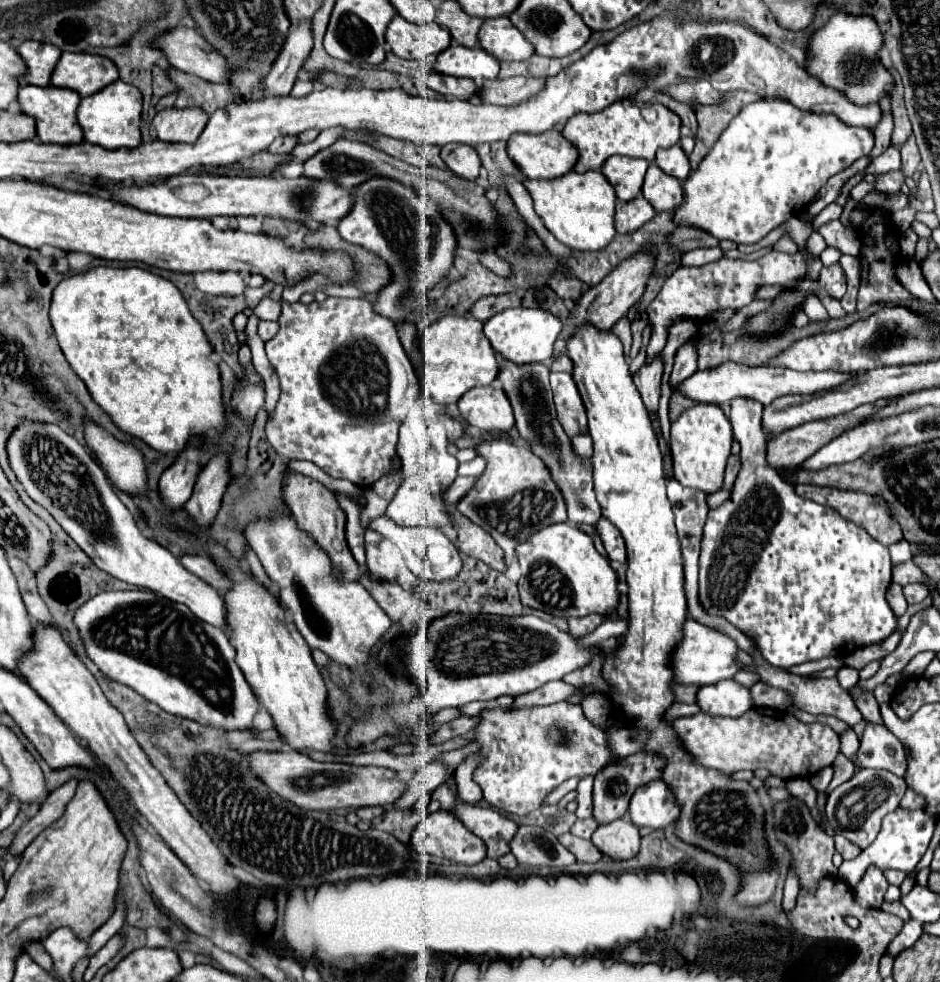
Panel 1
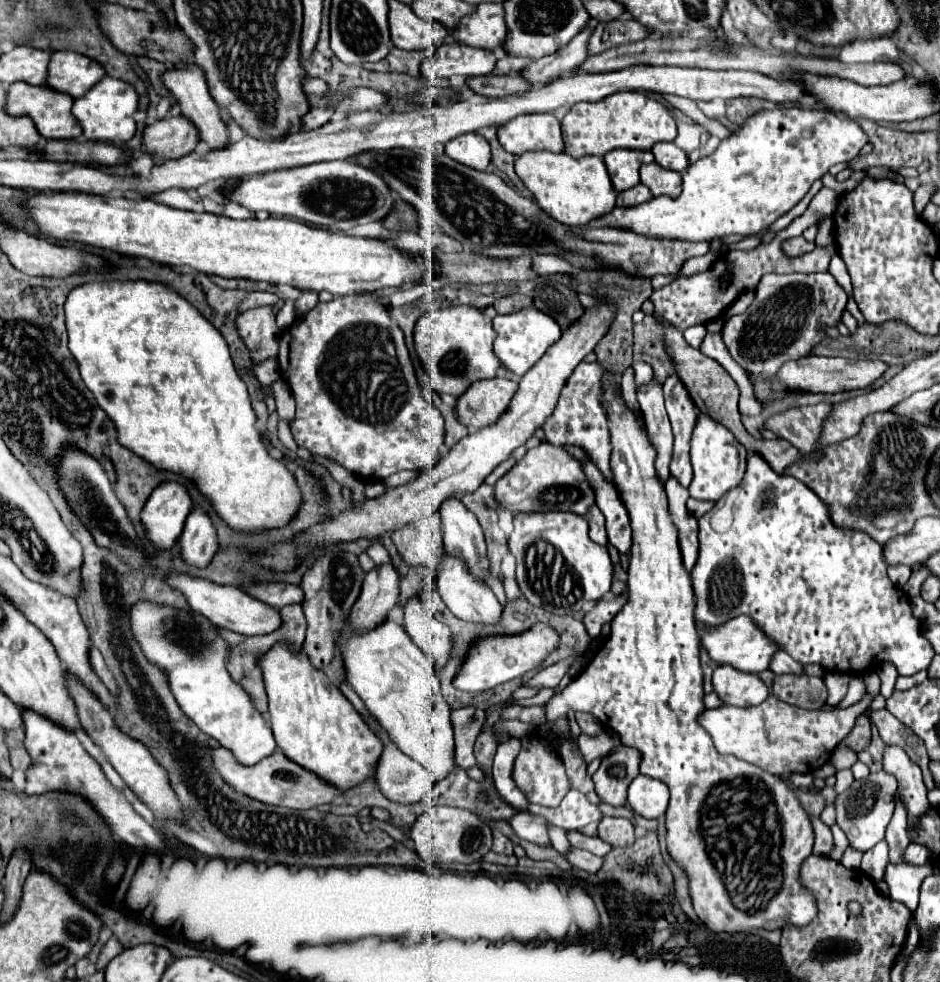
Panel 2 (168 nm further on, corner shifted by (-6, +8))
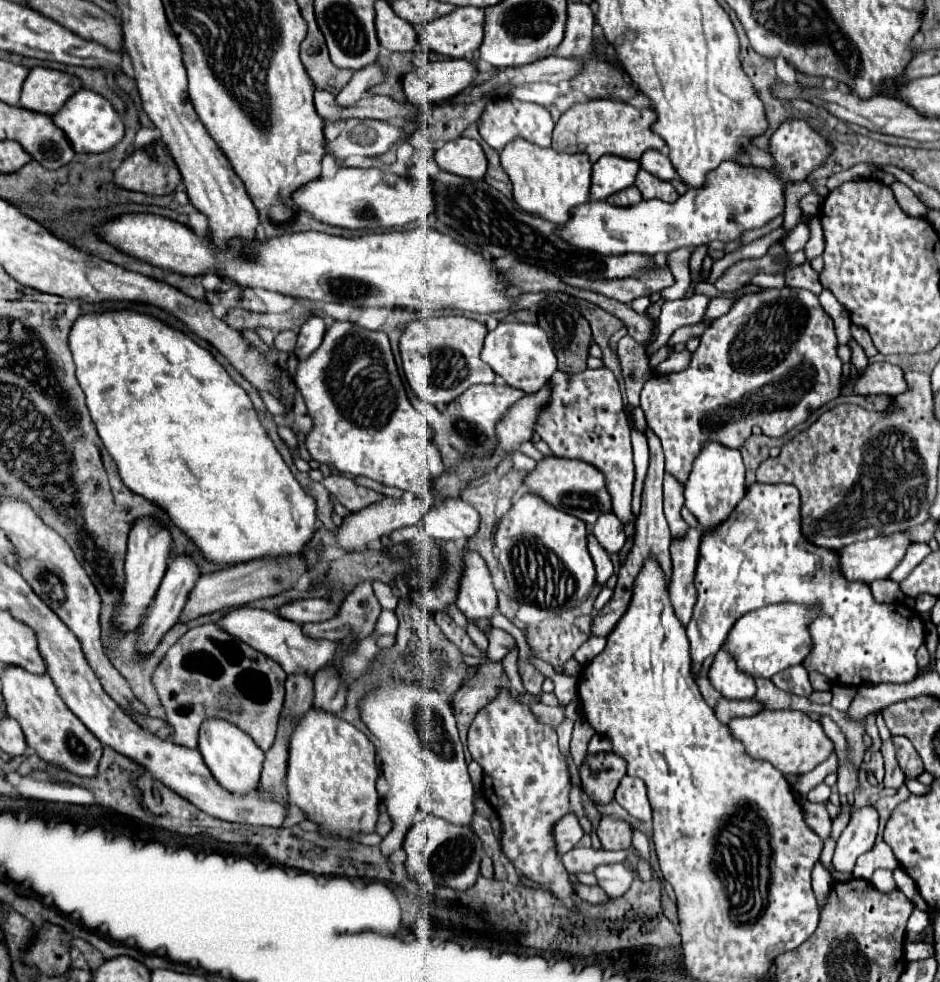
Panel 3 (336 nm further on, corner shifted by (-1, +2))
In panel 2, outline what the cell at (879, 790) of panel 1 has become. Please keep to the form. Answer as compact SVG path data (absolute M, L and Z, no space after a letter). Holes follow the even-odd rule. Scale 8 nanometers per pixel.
M877 771L871 773L867 779L861 781L855 779L845 793L839 793L835 797L837 825L845 831L847 839L851 841L851 847L859 851L867 851L885 839L885 827L895 811L895 795L897 795L895 777L885 771Z

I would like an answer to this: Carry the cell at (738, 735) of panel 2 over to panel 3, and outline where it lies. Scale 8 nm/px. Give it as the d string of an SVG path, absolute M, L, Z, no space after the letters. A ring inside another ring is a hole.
M762 711L754 717L740 717L732 719L728 723L732 735L744 743L746 753L754 759L766 759L770 761L778 771L782 773L794 773L804 775L818 767L822 761L826 761L834 753L834 743L826 737L820 721L810 719L802 711Z

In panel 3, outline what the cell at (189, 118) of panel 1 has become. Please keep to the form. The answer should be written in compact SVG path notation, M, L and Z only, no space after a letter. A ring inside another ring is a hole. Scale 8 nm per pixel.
M156 141L158 159L150 159L144 151L136 149L114 171L114 185L140 191L146 195L168 195L180 185L180 173L174 159L168 155L162 141Z

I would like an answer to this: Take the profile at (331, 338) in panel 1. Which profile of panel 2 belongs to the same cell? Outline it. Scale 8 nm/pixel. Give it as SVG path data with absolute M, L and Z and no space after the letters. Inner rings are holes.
M353 293L337 297L319 303L307 315L293 321L279 337L279 367L297 401L295 419L289 423L293 439L311 455L327 457L367 481L383 481L403 469L429 469L439 461L443 417L423 397L403 331L377 295ZM337 373L343 373L345 379L339 381Z

